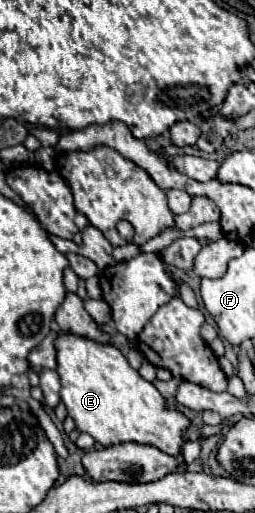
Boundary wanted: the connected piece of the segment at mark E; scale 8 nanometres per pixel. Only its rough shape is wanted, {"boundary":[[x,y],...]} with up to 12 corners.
{"boundary":[[54,339],[62,403],[100,445],[176,455],[188,419],[112,345]]}

